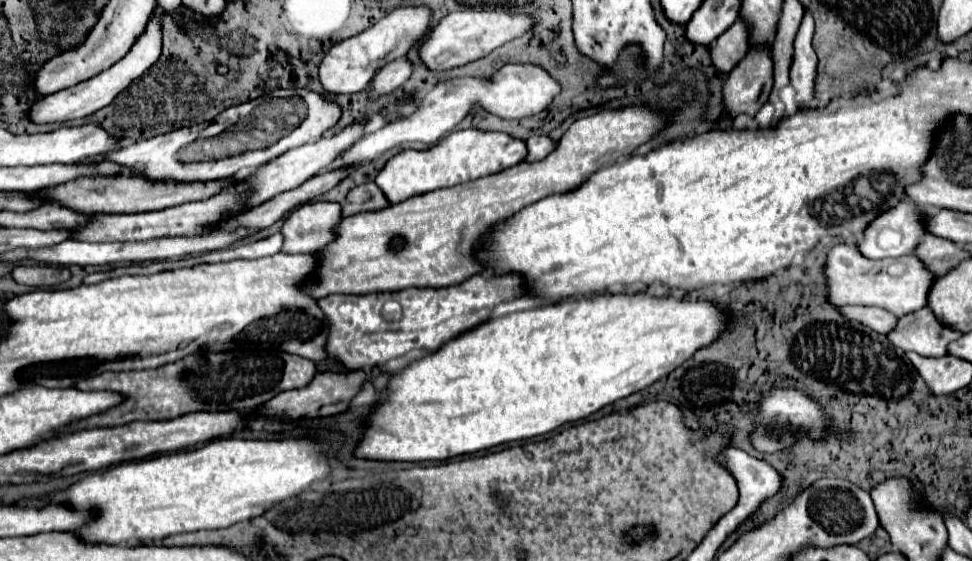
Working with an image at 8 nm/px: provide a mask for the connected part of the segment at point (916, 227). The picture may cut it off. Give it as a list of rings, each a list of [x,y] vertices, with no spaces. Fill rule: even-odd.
[[[900,202],[896,208],[886,210],[884,214],[880,214],[864,232],[864,240],[858,242],[858,250],[866,256],[866,258],[898,258],[904,254],[912,254],[916,250],[916,246],[920,244],[922,234],[926,232],[922,218],[928,212],[918,208],[916,204],[906,204]]]

